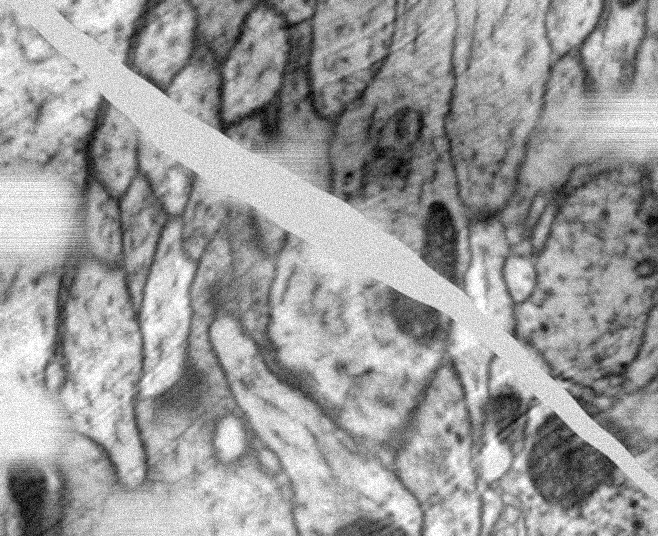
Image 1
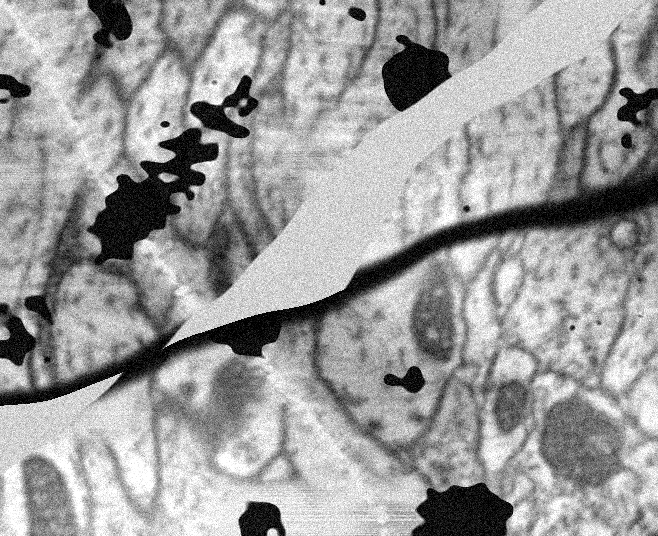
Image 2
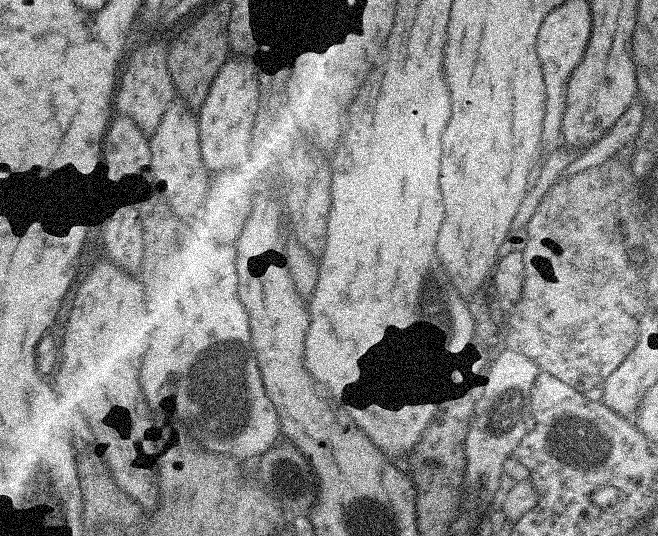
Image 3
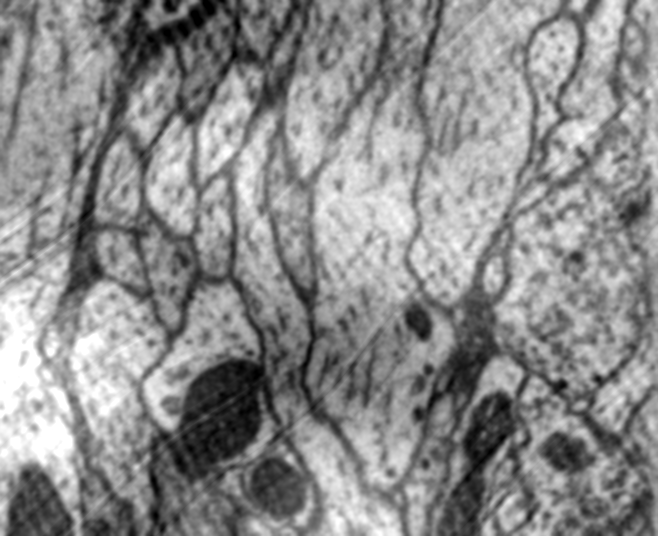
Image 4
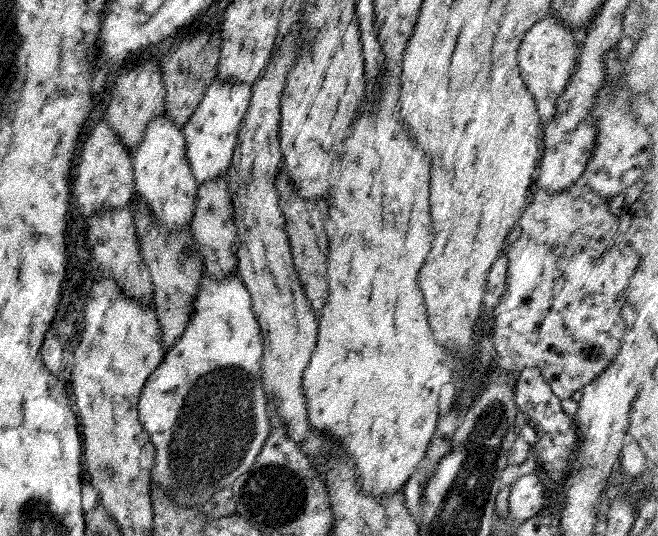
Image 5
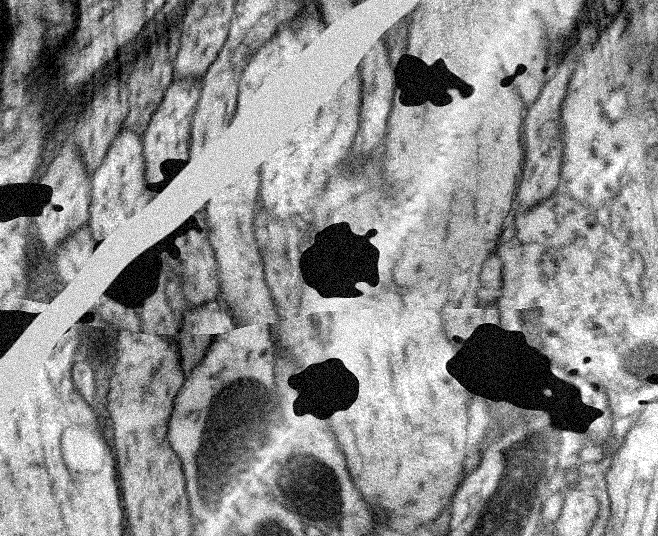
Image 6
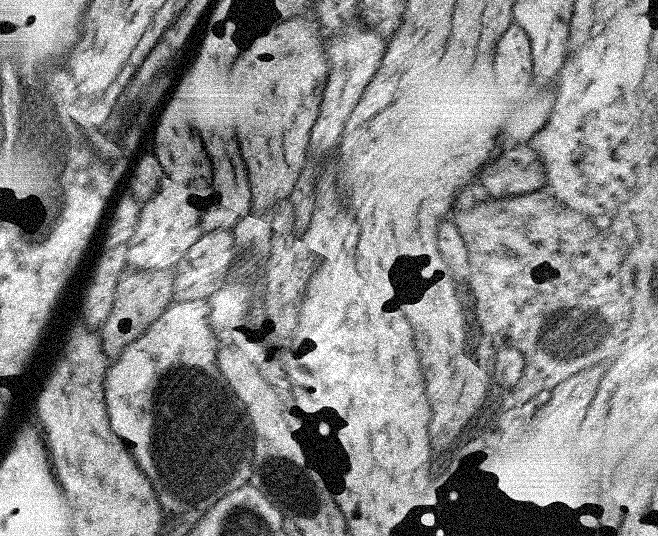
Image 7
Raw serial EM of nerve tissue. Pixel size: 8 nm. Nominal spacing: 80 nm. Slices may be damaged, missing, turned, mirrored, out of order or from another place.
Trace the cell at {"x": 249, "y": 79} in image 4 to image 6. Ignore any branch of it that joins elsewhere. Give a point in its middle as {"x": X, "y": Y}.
{"x": 166, "y": 140}

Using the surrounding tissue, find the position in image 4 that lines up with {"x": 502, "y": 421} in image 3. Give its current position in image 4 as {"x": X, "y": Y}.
{"x": 489, "y": 430}

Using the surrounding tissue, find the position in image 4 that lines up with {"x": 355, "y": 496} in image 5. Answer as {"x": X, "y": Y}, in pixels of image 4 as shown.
{"x": 351, "y": 508}

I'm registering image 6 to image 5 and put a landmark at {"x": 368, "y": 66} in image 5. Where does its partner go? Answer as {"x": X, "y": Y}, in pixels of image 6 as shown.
{"x": 366, "y": 87}

